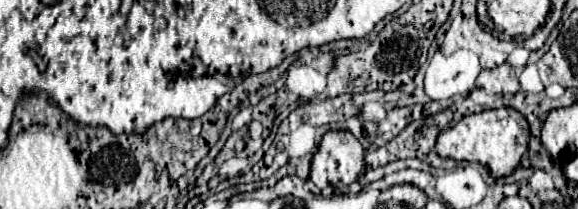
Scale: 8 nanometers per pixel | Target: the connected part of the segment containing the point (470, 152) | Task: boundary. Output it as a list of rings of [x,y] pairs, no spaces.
[[[501,107],[501,109],[481,111],[481,113],[463,117],[453,129],[443,131],[439,135],[435,149],[439,151],[439,157],[481,163],[483,167],[489,169],[493,179],[503,179],[517,169],[517,165],[521,163],[521,157],[527,153],[527,145],[529,145],[527,119],[513,107]]]

